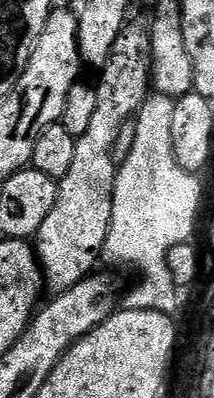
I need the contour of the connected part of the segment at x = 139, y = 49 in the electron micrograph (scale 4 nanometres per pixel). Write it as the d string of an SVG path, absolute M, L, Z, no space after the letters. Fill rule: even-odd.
M134 24L128 25L121 36L117 36L117 44L113 44L113 56L103 67L103 74L97 81L97 109L89 123L89 129L85 136L75 139L77 149L73 156L73 164L65 176L58 179L59 195L53 204L53 212L45 216L45 224L41 224L37 241L34 243L35 253L39 256L39 262L43 265L45 286L52 295L65 292L73 288L80 280L87 277L96 269L95 266L105 254L107 237L109 236L109 224L113 220L113 188L115 187L115 171L117 169L117 157L115 158L115 145L123 134L123 129L138 115L139 109L147 101L153 90L153 63L151 61L151 35Z

